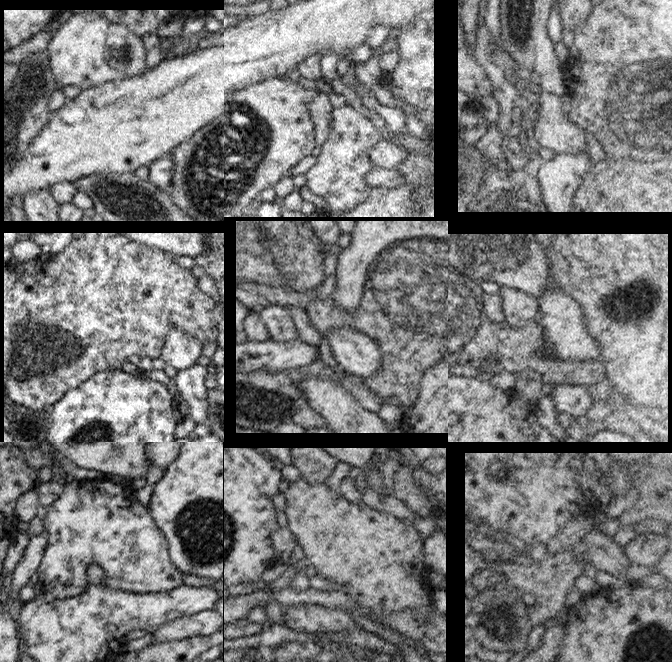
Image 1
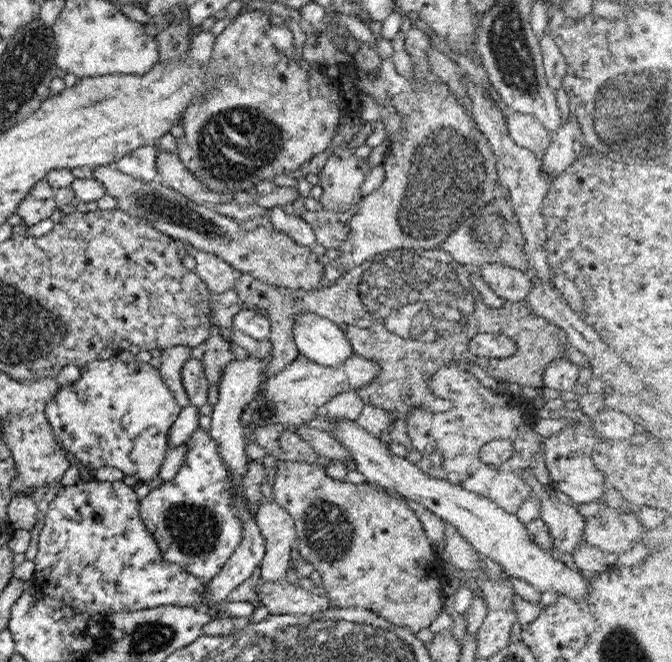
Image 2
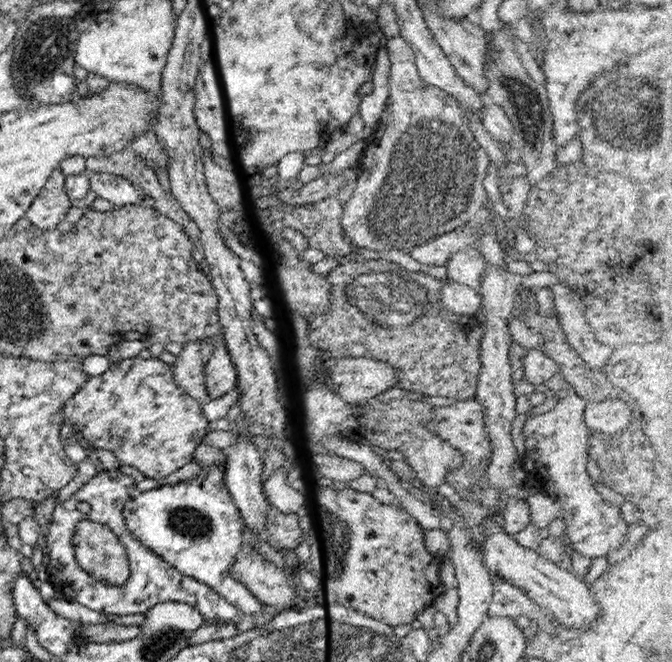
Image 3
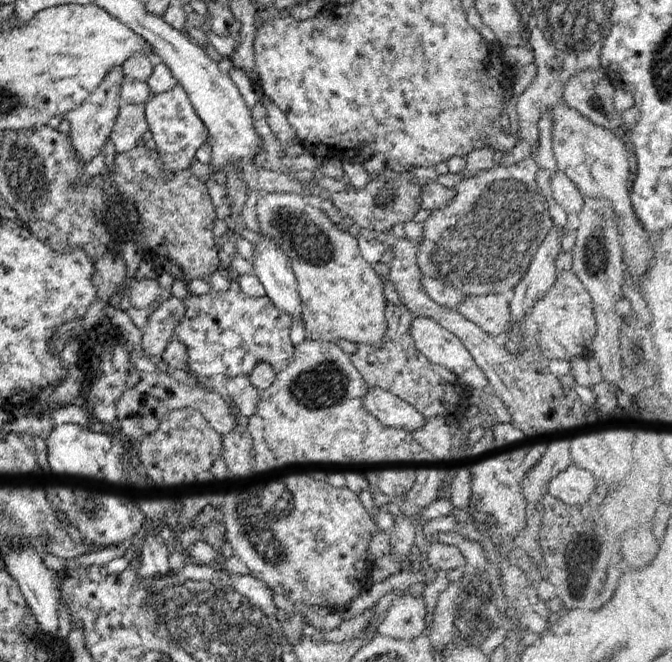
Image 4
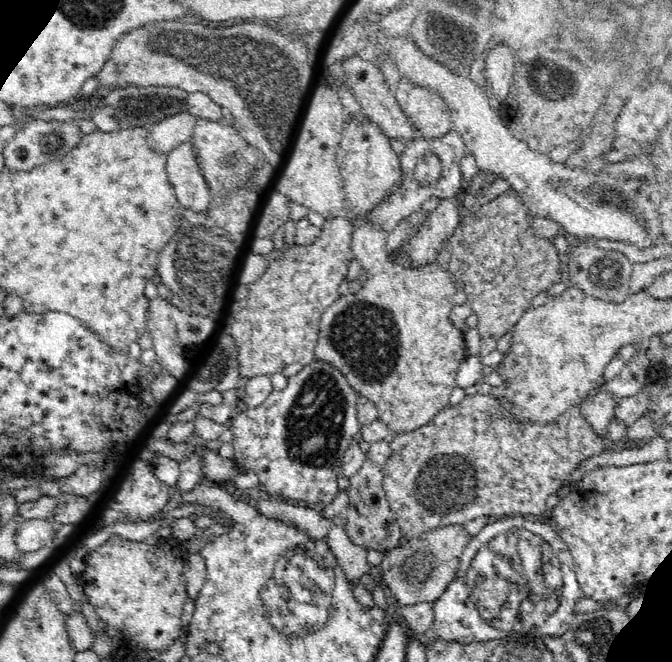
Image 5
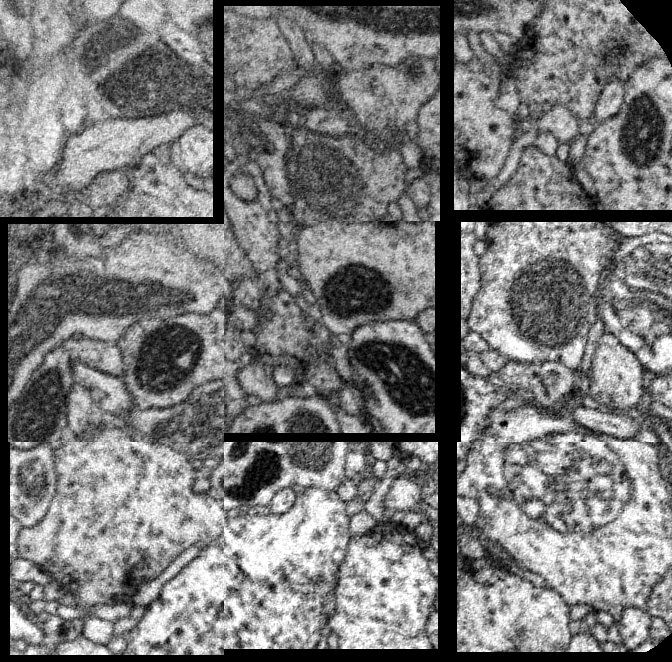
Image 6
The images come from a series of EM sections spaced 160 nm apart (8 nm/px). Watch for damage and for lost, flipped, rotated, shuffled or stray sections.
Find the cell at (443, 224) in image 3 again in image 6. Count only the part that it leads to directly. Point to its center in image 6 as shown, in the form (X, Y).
(106, 357)

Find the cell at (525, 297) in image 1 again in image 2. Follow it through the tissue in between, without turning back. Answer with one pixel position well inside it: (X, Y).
(511, 285)

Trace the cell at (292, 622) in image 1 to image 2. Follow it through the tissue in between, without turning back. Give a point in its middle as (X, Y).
(283, 597)

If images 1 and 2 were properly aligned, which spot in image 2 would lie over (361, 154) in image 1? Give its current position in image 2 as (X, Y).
(375, 159)

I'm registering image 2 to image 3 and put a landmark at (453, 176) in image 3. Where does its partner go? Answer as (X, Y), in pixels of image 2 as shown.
(468, 173)

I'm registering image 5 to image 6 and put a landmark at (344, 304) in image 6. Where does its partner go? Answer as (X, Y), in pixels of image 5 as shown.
(351, 335)

